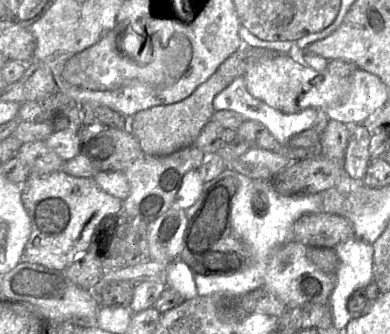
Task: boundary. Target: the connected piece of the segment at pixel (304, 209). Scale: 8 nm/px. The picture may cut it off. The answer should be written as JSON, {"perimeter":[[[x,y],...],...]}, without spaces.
{"perimeter":[[[226,169],[214,179],[204,183],[198,200],[185,210],[188,220],[203,205],[210,193],[216,197],[216,200],[210,200],[210,202],[227,203],[226,209],[228,209],[232,228],[250,250],[252,264],[243,271],[231,276],[194,274],[198,296],[218,292],[242,296],[263,288],[266,267],[272,251],[287,242],[295,241],[293,235],[295,221],[306,214],[324,212],[321,192],[286,197],[281,195],[269,180],[251,179],[234,170]]]}

